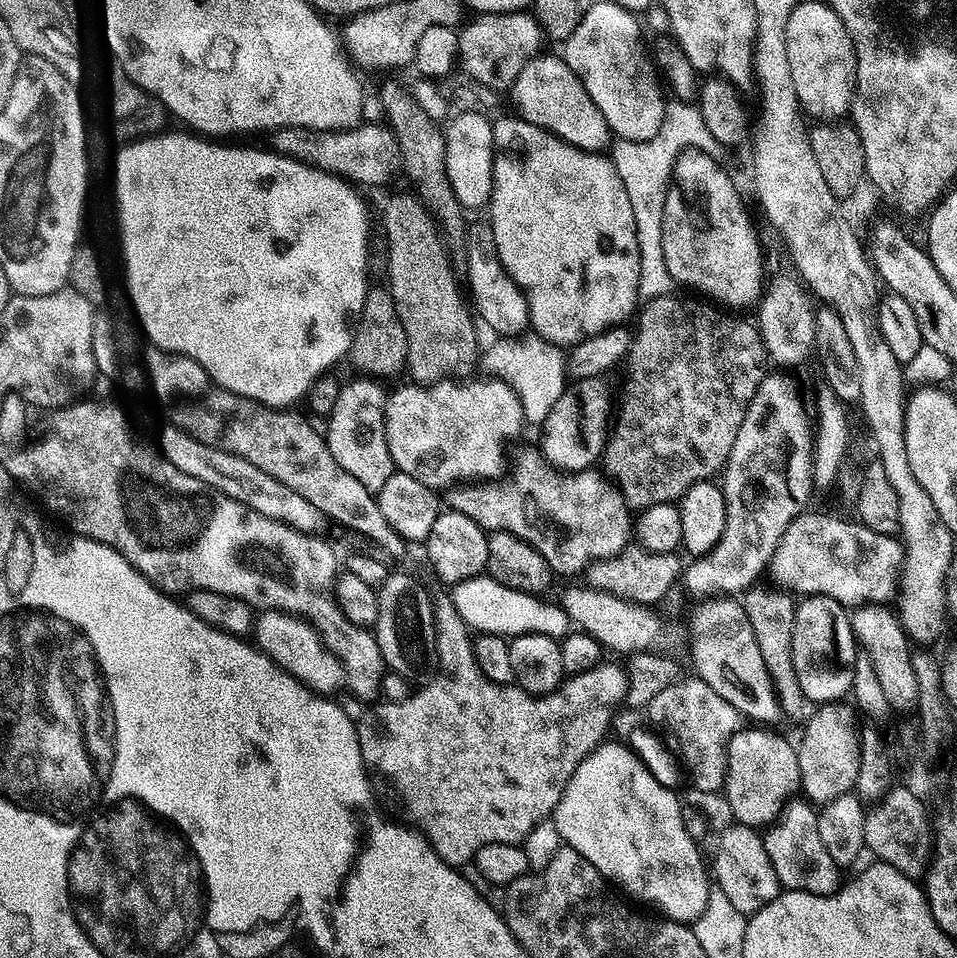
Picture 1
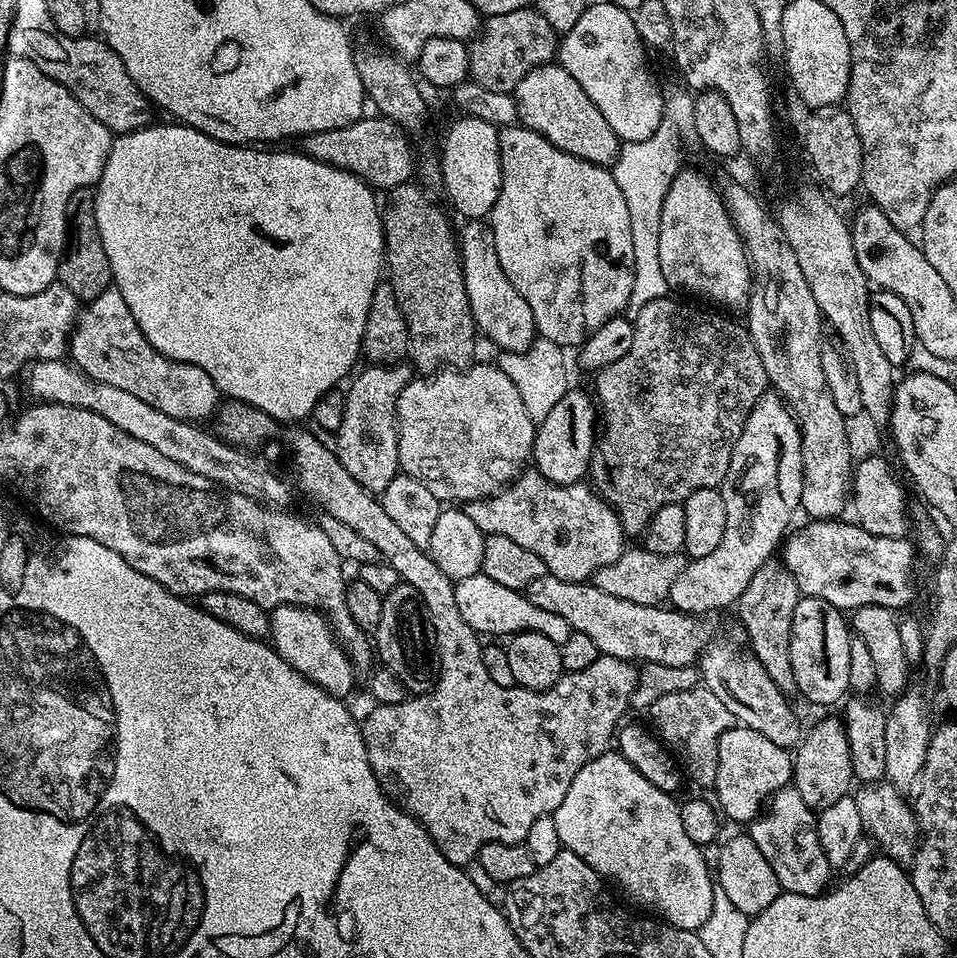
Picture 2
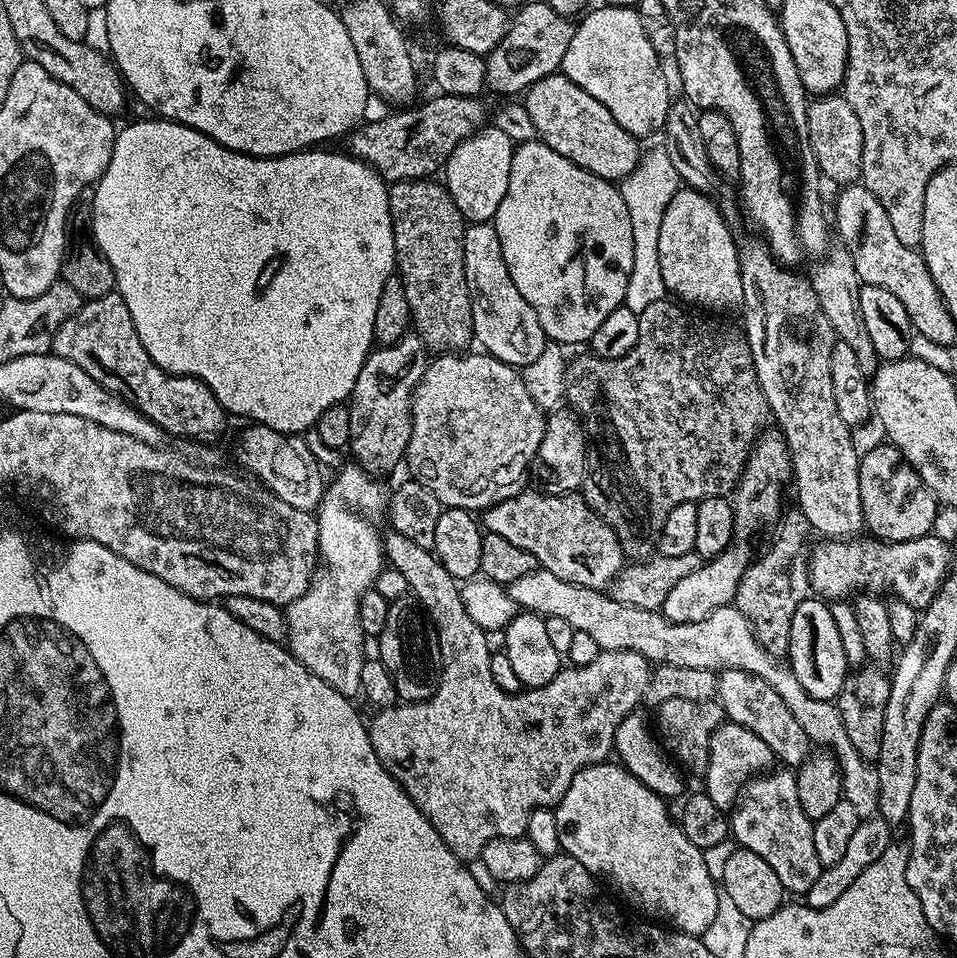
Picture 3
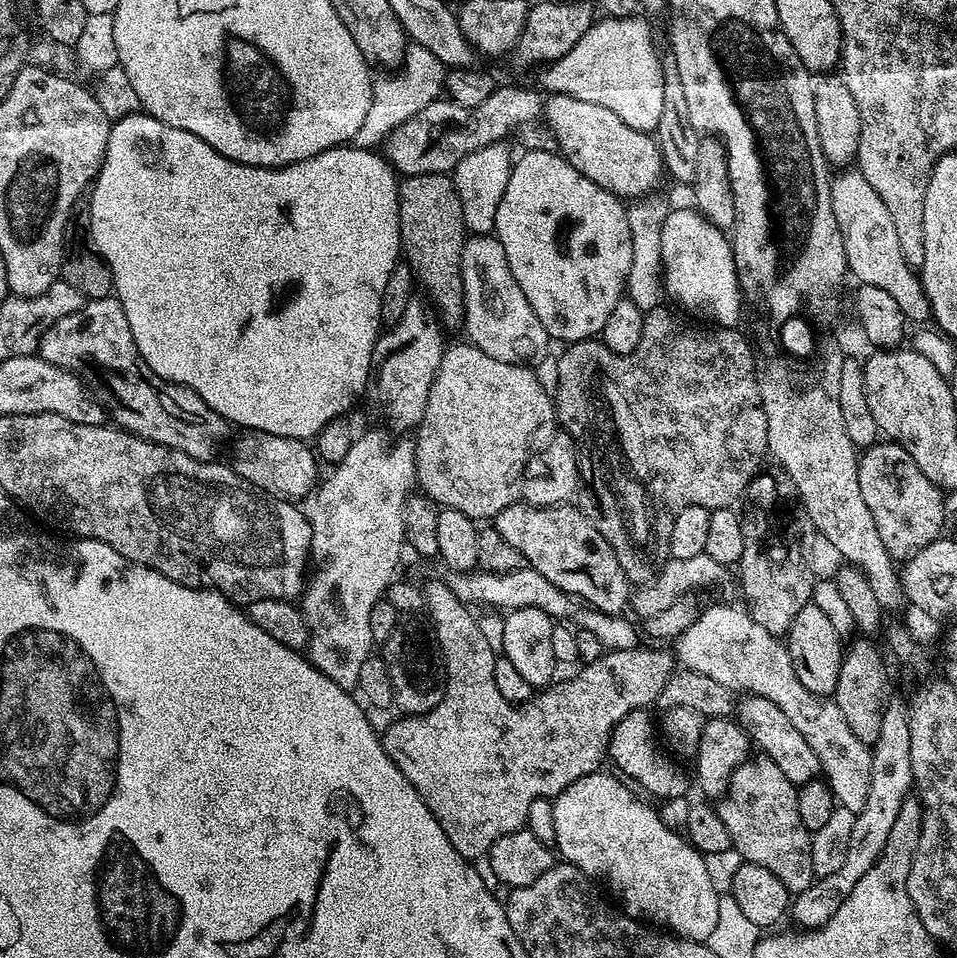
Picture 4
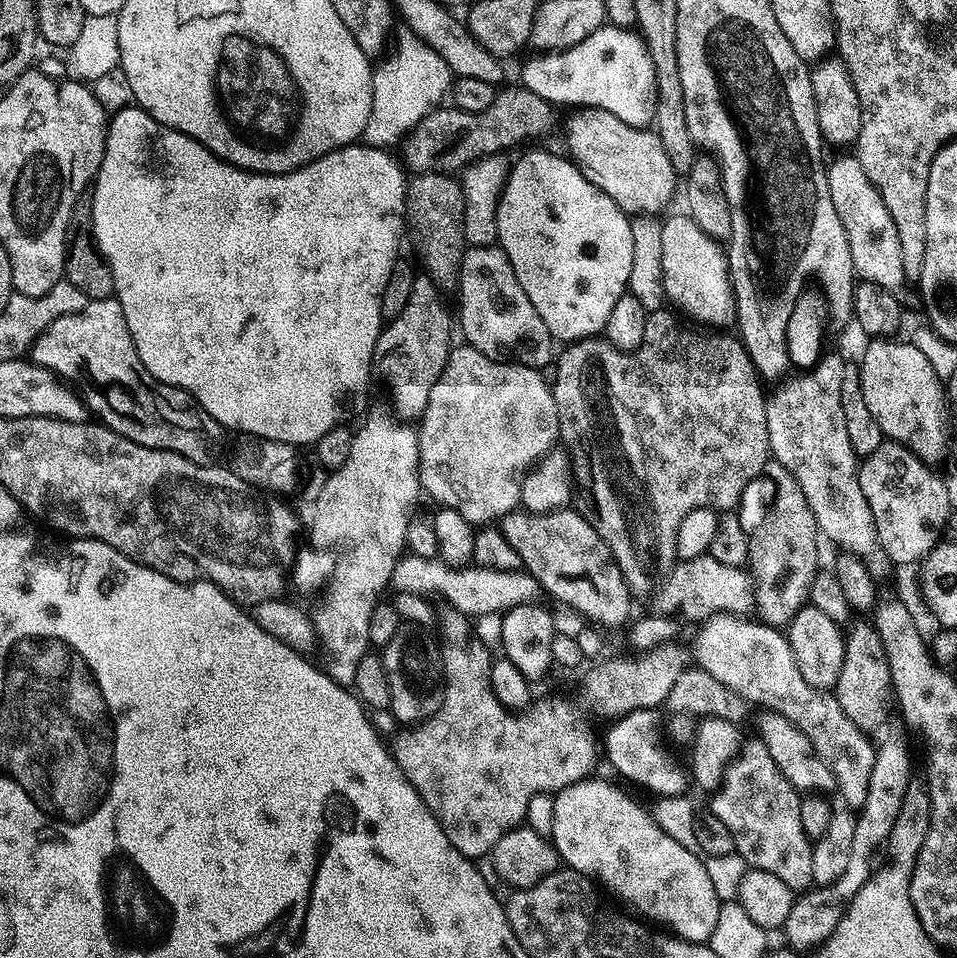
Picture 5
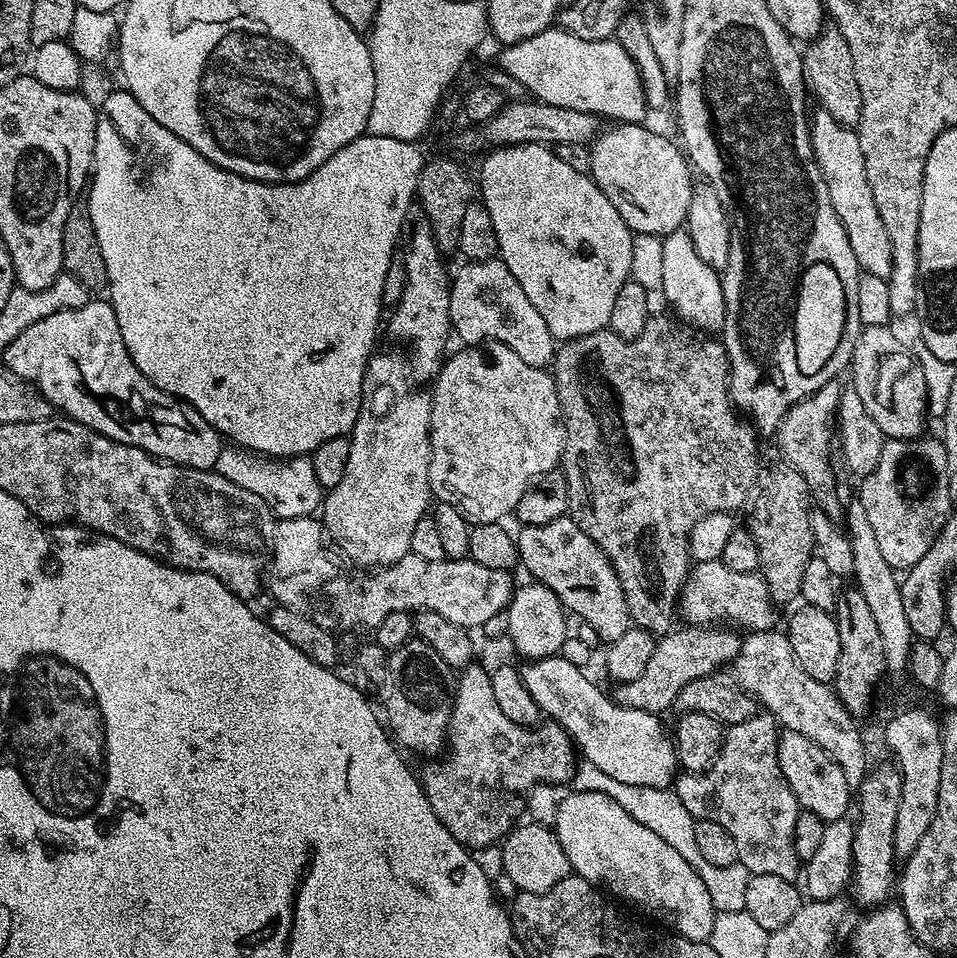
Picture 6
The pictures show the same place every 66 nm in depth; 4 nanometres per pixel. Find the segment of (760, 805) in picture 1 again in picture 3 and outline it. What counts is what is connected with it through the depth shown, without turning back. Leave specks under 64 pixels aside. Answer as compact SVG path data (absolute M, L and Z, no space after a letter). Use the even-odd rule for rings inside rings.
M721 722L710 738L708 769L702 774L703 791L708 793L710 802L714 802L714 806L731 810L736 807L736 801L740 799L740 792L745 784L767 773L773 767L771 764L774 764L774 757L770 746L766 746L766 742L758 738L758 734L746 730L746 726L741 724Z

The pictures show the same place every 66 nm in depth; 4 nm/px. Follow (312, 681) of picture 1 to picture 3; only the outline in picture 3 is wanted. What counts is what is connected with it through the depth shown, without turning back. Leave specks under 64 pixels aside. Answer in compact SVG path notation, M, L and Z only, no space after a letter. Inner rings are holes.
M348 462L348 465L333 478L332 482L325 487L324 496L320 506L314 515L318 522L318 542L320 550L319 559L323 561L322 566L317 567L312 573L312 585L294 602L283 605L286 626L288 627L288 638L286 647L310 674L322 678L326 686L338 690L338 694L349 698L361 695L360 683L362 682L362 666L366 659L364 643L366 637L358 620L358 606L362 602L362 594L373 591L376 579L381 570L386 567L384 554L384 542L382 532L379 532L366 517L360 512L380 512L387 509L390 496L379 479L369 476L359 464Z

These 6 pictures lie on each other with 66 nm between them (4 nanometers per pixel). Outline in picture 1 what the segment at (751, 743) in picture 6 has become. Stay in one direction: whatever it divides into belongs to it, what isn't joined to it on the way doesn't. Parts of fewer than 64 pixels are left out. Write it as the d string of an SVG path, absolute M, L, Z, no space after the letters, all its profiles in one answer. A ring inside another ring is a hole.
M796 798L785 804L776 823L763 833L766 854L770 854L770 866L774 866L774 874L781 885L789 892L809 892L815 896L829 896L840 891L842 869L830 858L822 838L818 835L817 809L807 799Z

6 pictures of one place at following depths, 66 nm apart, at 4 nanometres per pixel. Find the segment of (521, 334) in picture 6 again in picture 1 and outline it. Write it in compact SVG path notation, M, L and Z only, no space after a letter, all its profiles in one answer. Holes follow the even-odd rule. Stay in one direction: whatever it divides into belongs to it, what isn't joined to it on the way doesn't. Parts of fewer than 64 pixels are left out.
M469 223L466 247L468 250L466 288L470 293L475 315L481 321L484 319L496 331L494 333L497 337L515 337L523 333L530 324L528 303L524 291L516 285L514 278L510 278L510 274L506 274L506 266L502 266L502 258L498 258L498 246L494 246L494 230L491 223Z

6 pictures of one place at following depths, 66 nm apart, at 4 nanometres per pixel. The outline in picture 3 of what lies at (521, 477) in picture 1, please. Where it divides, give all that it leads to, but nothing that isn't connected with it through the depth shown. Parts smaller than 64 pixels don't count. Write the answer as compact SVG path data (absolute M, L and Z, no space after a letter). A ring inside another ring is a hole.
M525 490L482 512L484 532L499 534L521 550L534 554L537 565L562 582L604 590L625 567L626 557L611 526L579 495L550 496L543 490Z

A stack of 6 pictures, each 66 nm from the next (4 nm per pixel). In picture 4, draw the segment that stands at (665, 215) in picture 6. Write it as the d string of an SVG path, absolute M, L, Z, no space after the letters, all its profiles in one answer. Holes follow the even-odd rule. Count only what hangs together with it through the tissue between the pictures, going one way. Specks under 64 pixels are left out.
M552 94L544 100L542 120L543 123L548 123L548 128L552 131L553 138L556 139L557 146L555 145L555 147L558 149L559 155L568 160L570 166L574 166L574 170L578 170L583 176L590 178L590 182L602 186L615 196L643 198L655 189L652 187L659 182L660 176L662 177L664 160L660 157L659 143L649 133L639 132L626 126L626 122L622 122L622 118L618 118L618 114L614 114L614 110L606 110L606 106L598 106L594 102L582 102L573 96Z

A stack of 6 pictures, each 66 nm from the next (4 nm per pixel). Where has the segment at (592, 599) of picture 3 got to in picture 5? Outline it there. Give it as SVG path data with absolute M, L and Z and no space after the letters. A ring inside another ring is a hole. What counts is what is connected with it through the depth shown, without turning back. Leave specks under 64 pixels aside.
M405 554L400 557L400 561L394 566L394 574L392 575L391 587L397 593L409 592L418 596L427 596L429 598L437 598L441 596L442 599L448 603L449 609L460 612L462 615L469 618L475 616L492 616L509 612L511 608L517 608L523 604L531 604L537 599L538 585L536 580L529 572L507 572L506 570L490 570L489 568L478 568L469 566L466 568L451 568L449 564L445 564L443 560L437 558L434 560L427 560L421 556L414 556ZM721 614L712 616L711 619L703 621L699 625L700 633L696 636L696 652L694 648L695 663L706 674L714 674L722 686L734 690L742 699L748 701L749 705L761 704L761 709L776 712L782 718L786 718L806 738L810 738L810 746L814 746L817 756L821 756L830 766L830 770L836 779L835 791L840 792L840 796L845 800L847 807L852 810L859 808L866 802L866 790L870 790L870 773L874 771L874 758L876 748L871 744L869 737L850 718L846 718L846 713L842 711L842 706L838 706L838 698L831 691L823 688L810 686L806 678L802 678L802 673L798 671L798 662L794 662L794 654L788 645L787 635L781 629L772 628L763 622L755 622L750 618L739 618Z

